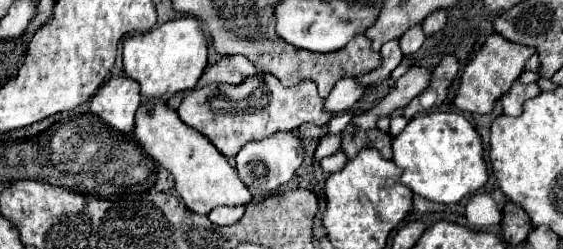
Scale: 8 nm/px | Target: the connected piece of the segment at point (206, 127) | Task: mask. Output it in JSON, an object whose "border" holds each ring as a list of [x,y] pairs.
{"border":[[[270,73],[254,75],[238,87],[230,83],[210,83],[184,97],[178,117],[192,129],[206,135],[224,157],[234,157],[248,141],[268,137],[276,131],[294,131],[302,123],[326,125],[334,115],[324,109],[314,81],[304,79],[298,85],[282,87]]]}

